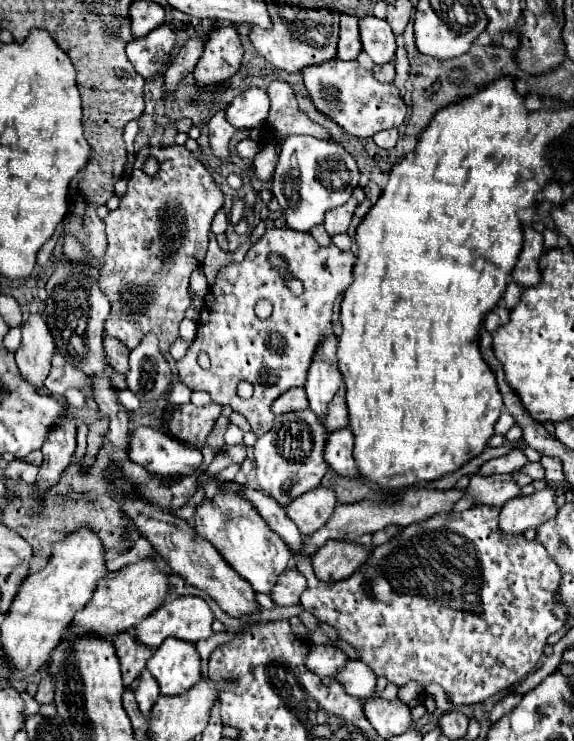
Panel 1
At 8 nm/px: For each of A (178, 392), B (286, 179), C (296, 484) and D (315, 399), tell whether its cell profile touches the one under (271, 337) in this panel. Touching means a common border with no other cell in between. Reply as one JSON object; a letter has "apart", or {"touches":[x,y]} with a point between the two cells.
{"A":{"touches":[185,385]},"B":{"touches":[297,230]},"C":{"touches":[269,429]},"D":{"touches":[313,357]}}

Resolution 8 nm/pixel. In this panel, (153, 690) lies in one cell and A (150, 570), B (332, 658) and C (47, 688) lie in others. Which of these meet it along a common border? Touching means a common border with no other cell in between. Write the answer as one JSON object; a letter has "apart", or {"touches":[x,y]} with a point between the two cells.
{"A":"apart","B":"apart","C":"apart"}

